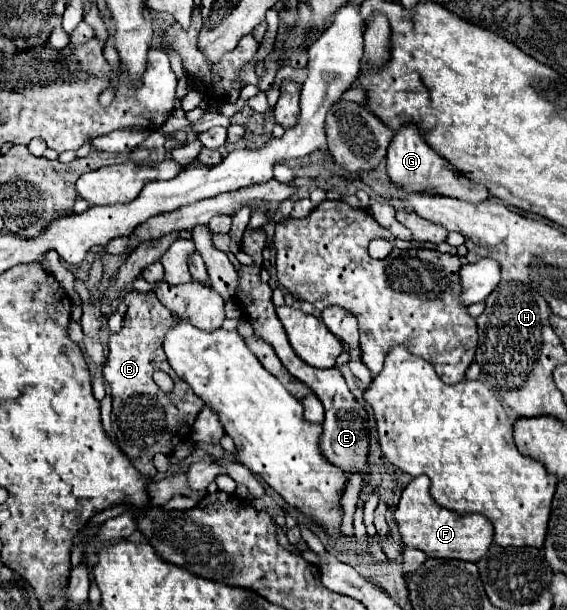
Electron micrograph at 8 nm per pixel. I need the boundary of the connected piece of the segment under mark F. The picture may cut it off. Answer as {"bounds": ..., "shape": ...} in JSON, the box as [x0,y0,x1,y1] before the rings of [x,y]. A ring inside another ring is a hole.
{"bounds":[394,476,494,562],"shape":[[[416,476],[402,492],[400,504],[394,512],[398,532],[402,542],[410,548],[426,552],[434,558],[456,558],[466,562],[478,562],[490,548],[494,534],[492,522],[482,514],[456,514],[448,508],[442,508],[430,494],[430,480],[426,476]]]}

